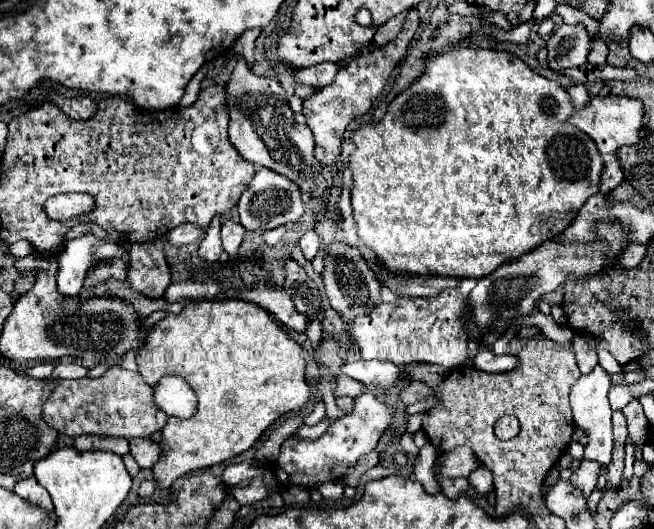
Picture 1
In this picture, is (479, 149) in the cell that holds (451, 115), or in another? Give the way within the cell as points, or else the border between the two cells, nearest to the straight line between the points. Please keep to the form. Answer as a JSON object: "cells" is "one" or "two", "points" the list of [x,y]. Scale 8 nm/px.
{"cells":"one","points":[[455,146]]}

